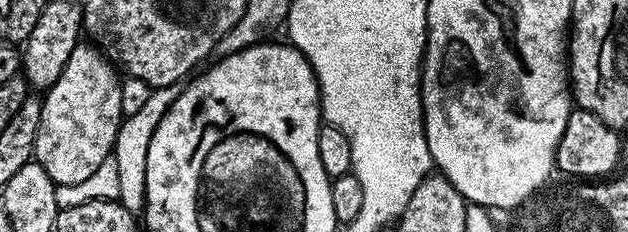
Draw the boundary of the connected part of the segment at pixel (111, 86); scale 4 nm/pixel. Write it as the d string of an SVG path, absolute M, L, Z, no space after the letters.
M78 44L60 79L45 90L40 131L36 131L34 160L44 167L55 186L84 183L111 156L118 128L124 120L121 91L119 74L106 54L93 44Z

